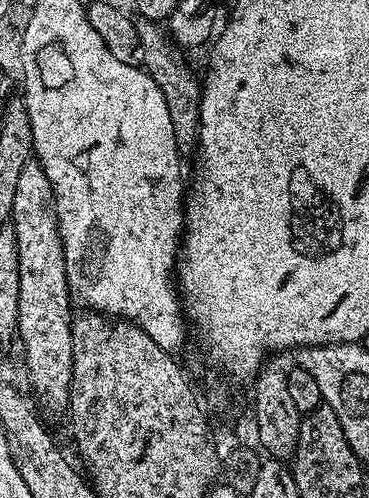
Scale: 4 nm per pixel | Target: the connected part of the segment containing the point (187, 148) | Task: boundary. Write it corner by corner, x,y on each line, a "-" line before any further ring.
146,19
136,20
135,26
143,44
142,68
161,87
165,95
165,107
169,107
169,119
173,123
173,139
177,139
177,151
180,158
194,158
199,148
199,104
203,102
203,90
200,80
193,77
187,61
182,57
174,41
165,32
162,24

